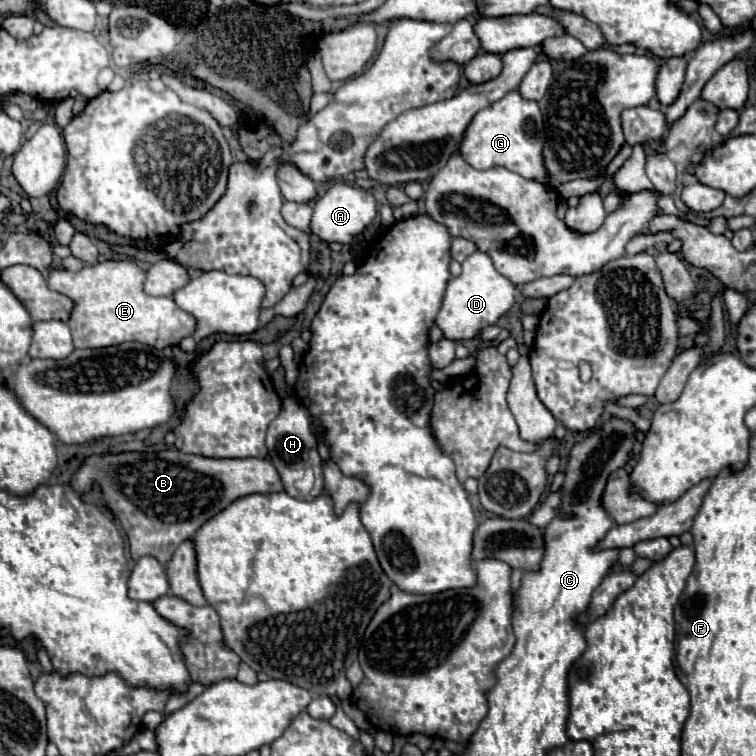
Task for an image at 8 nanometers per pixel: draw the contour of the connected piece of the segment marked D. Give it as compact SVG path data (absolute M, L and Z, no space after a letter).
M475 251L475 255L469 255L463 261L463 273L449 279L435 323L441 327L447 339L475 339L483 327L497 323L497 319L513 307L513 299L515 285L495 269L493 259L487 253Z

